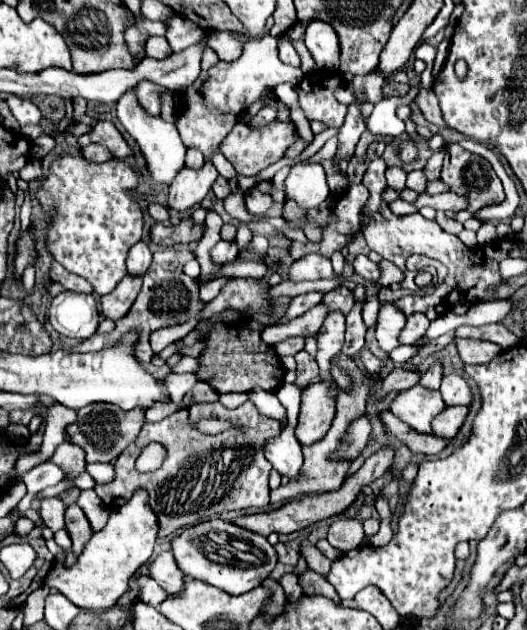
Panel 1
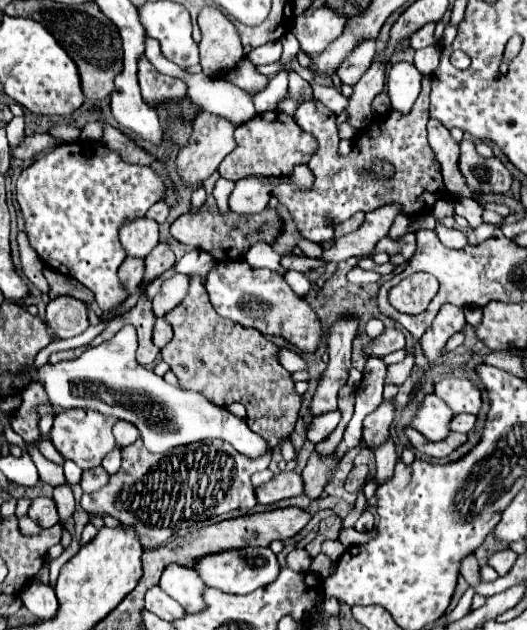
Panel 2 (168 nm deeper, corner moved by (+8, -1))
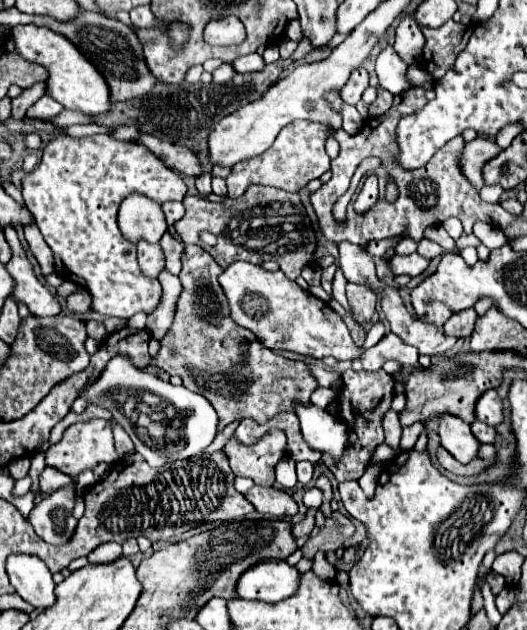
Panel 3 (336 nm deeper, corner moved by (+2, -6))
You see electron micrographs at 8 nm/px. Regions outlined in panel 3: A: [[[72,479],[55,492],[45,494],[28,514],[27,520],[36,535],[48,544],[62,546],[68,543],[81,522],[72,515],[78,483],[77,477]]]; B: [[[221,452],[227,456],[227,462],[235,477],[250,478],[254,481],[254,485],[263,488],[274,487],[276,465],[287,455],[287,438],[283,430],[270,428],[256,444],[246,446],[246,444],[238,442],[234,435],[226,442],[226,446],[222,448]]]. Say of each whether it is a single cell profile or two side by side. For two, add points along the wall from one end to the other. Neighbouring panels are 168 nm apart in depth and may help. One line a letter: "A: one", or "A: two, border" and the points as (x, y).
A: one
B: one

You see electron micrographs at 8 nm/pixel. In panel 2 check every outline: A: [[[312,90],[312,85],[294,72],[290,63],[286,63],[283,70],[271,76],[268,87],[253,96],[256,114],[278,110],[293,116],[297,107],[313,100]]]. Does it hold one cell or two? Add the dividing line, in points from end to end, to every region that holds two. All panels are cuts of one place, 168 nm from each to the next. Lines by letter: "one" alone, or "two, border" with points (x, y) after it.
A: two, border (284, 68), (290, 72), (288, 76), (288, 90), (286, 96), (276, 105), (277, 109)

